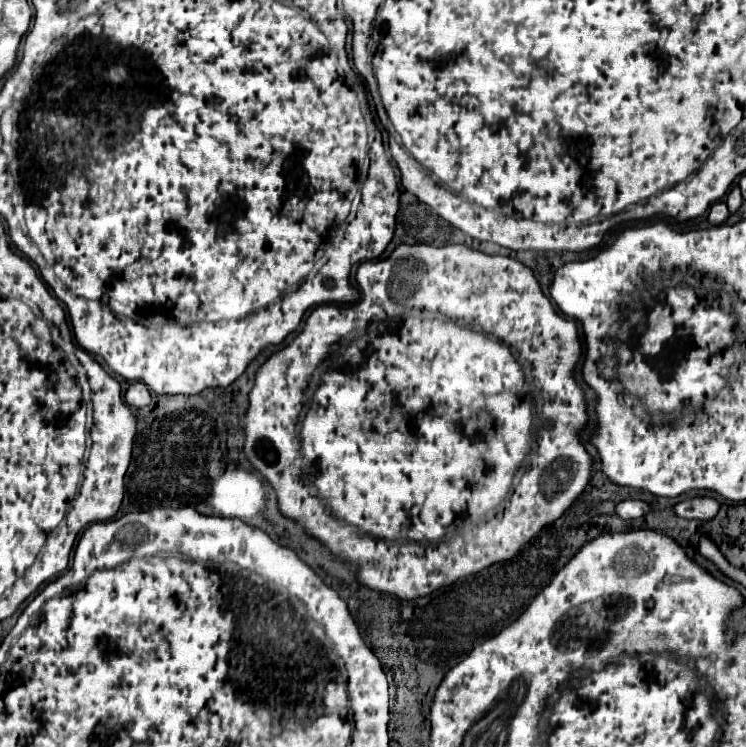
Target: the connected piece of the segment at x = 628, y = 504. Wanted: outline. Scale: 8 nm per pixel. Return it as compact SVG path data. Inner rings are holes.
M623 500L617 504L617 516L623 520L641 518L647 512L649 512L649 504L641 502L641 500Z

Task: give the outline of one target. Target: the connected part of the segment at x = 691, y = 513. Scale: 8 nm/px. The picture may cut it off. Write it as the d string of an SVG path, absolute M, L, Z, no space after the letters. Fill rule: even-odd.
M697 496L675 506L675 514L687 520L711 520L719 510L719 502L709 496Z

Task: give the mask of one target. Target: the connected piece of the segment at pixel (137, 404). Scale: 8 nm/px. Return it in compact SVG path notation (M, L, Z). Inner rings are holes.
M133 382L125 392L125 402L129 406L133 406L133 408L143 408L143 406L147 406L151 402L151 394L149 394L145 384Z

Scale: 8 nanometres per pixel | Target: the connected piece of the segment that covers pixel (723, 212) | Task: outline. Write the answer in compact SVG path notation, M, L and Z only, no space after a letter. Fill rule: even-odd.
M715 202L715 204L709 208L709 216L707 216L707 220L709 220L713 226L717 226L717 224L723 224L727 216L729 216L727 204L725 204L725 202Z

